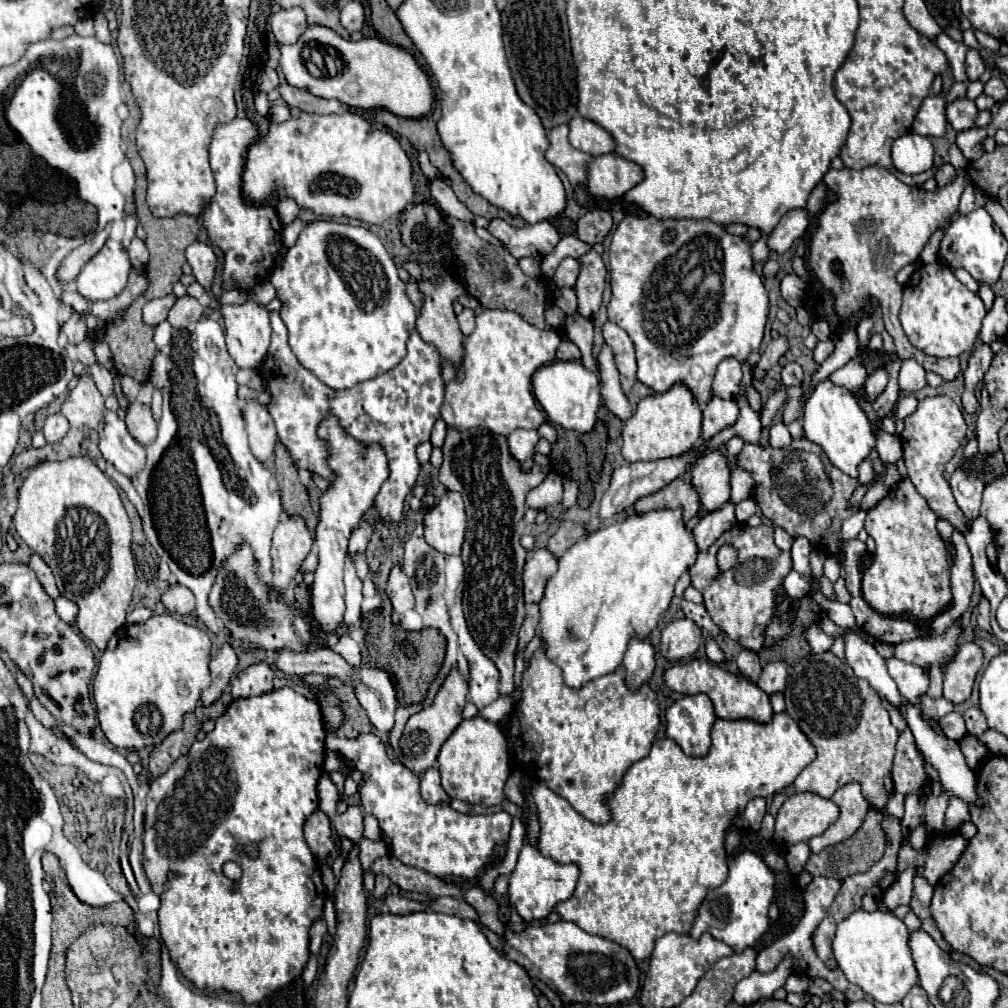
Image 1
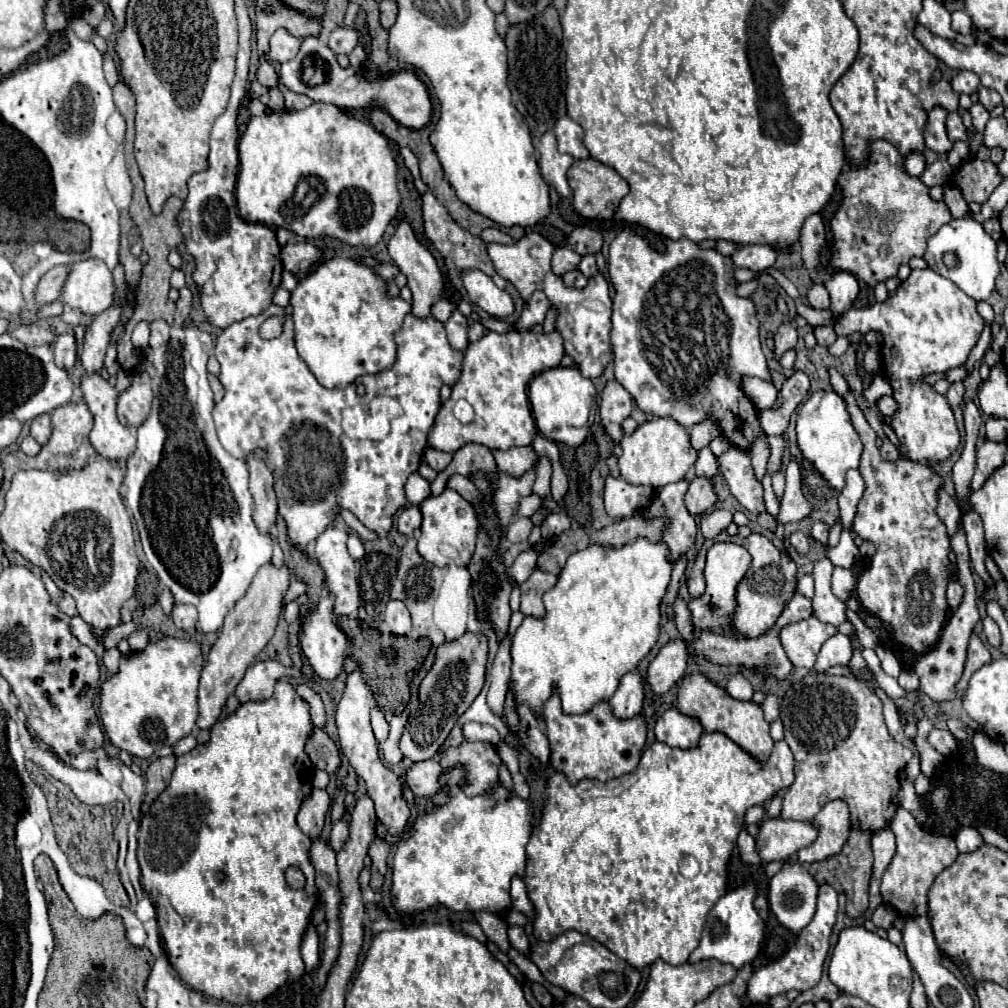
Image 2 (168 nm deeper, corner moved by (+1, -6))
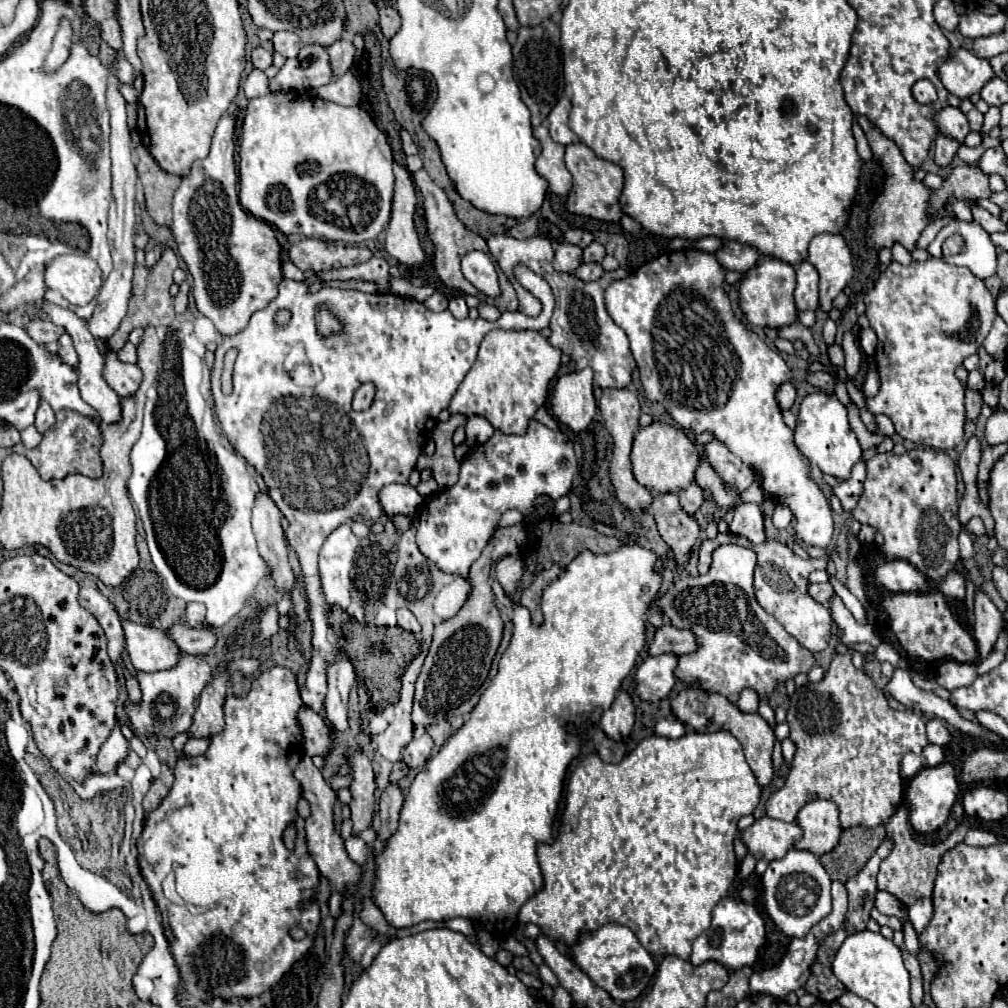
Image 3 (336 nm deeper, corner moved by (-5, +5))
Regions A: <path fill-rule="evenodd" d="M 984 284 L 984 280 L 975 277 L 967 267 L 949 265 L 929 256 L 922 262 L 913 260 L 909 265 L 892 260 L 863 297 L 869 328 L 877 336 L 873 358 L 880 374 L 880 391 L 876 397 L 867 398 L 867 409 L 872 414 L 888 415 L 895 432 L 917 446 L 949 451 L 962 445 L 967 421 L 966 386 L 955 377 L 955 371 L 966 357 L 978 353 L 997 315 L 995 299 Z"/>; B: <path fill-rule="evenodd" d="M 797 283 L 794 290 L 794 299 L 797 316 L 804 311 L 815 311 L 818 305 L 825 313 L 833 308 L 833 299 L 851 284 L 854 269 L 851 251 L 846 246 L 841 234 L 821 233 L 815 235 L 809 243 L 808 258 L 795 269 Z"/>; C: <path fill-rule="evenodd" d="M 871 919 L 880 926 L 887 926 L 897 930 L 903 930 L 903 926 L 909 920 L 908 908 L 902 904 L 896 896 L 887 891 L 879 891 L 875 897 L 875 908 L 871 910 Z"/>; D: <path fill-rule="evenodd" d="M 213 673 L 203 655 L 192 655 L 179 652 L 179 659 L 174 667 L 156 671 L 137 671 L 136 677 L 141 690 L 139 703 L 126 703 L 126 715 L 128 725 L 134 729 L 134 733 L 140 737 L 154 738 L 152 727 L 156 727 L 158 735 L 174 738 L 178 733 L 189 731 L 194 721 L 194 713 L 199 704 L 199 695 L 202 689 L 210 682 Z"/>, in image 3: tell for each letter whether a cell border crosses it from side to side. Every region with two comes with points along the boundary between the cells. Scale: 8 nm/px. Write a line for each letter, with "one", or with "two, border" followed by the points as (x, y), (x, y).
A: one
B: two, border (807, 259), (818, 273), (819, 304)
C: two, border (875, 908), (885, 914), (895, 916), (902, 926)
D: one

